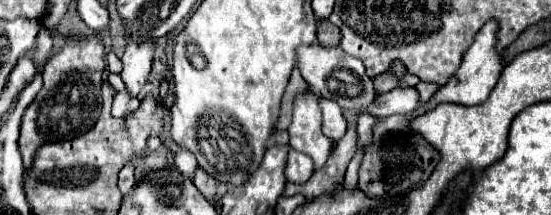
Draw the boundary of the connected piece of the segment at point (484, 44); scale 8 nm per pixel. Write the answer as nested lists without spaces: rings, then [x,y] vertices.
[[[496,19],[488,21],[482,31],[476,35],[472,47],[464,53],[464,59],[456,71],[456,75],[444,85],[440,87],[440,91],[432,97],[432,101],[428,103],[428,107],[434,107],[436,103],[460,103],[460,105],[480,105],[488,99],[492,87],[496,85],[498,81],[498,75],[504,67],[504,51],[498,51],[498,39],[496,39],[496,33],[498,33],[498,23]]]

